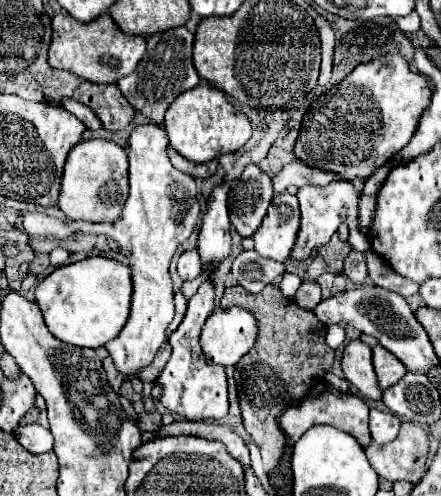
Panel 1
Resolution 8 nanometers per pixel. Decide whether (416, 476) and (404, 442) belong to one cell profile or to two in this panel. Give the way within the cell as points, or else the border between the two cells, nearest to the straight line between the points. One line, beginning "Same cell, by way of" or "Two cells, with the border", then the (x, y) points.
Same cell, by way of (413, 471)

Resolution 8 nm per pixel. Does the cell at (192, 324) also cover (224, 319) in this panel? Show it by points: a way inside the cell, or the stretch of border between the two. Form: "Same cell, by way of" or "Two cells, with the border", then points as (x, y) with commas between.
Two cells, with the border (217, 306), (204, 324), (199, 343), (204, 353), (205, 361), (209, 365), (220, 365), (225, 369)

